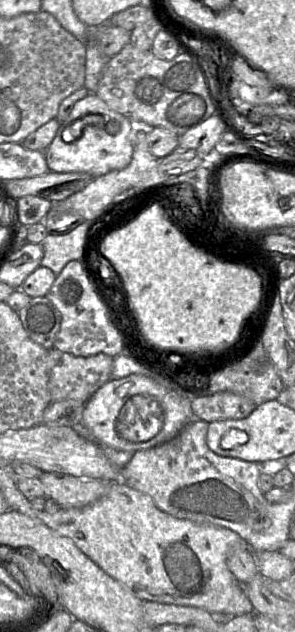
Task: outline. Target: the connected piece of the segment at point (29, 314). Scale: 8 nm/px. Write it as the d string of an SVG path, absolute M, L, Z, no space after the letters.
M46 296L31 298L18 312L18 316L32 341L47 350L53 348L60 329L61 315Z

